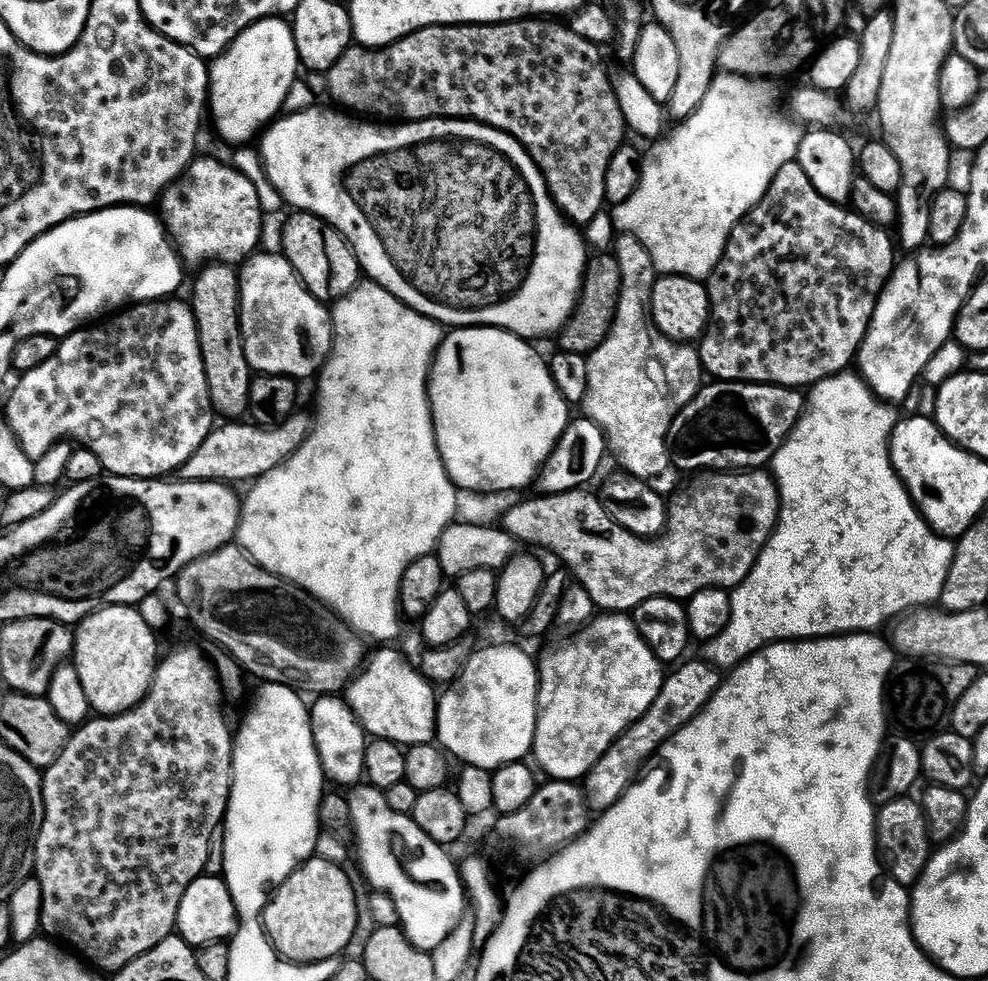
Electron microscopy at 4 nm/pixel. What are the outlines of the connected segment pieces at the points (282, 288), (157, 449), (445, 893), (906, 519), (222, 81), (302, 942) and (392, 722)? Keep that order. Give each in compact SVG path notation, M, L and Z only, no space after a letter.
M257 251L248 257L239 269L240 274L240 329L244 349L253 373L266 376L290 376L297 382L305 382L323 369L332 353L332 314L329 305L314 298L299 274L283 256L272 252Z
M165 298L162 300L146 300L142 304L133 304L109 315L105 324L101 322L85 326L79 332L63 337L59 341L54 358L50 362L42 362L38 370L30 370L19 377L16 389L8 400L6 419L14 430L22 450L32 460L38 461L46 450L53 448L57 442L75 442L77 445L90 449L98 454L98 462L102 462L105 473L113 476L129 476L135 480L155 480L167 477L167 472L179 473L181 466L200 449L208 435L214 431L212 416L214 409L210 398L210 386L206 386L206 366L202 362L202 346L198 342L198 326L192 313L191 303L180 301L180 298Z
M361 782L347 793L351 831L356 831L356 844L360 847L358 861L368 883L377 892L386 892L394 898L400 915L399 927L416 946L424 952L432 952L446 942L446 938L465 919L466 889L461 869L447 856L445 845L434 842L425 834L411 816L390 810L383 791L373 784Z
M852 370L839 372L837 376L831 376L822 382L812 385L810 391L807 393L804 412L800 416L799 422L797 422L796 427L793 428L792 433L789 434L788 439L784 441L784 445L777 450L776 457L772 459L770 465L770 471L775 479L777 488L780 490L780 519L776 522L776 531L772 533L764 549L760 551L760 556L756 560L756 565L750 570L750 574L739 586L737 586L737 588L731 589L730 595L732 598L732 605L730 606L730 622L726 622L726 630L722 630L722 634L718 634L718 638L709 640L703 645L703 659L711 664L713 668L717 670L731 670L736 668L754 653L761 652L767 644L779 644L785 640L815 640L817 638L827 638L830 636L846 636L849 634L865 634L864 632L872 632L875 628L882 627L887 620L889 620L889 622L893 621L901 614L906 614L917 608L935 605L937 601L939 601L942 588L946 583L946 576L949 574L951 563L954 560L956 545L949 537L940 536L926 521L924 521L924 517L920 515L919 510L916 509L916 505L912 503L912 495L904 489L904 484L901 482L900 476L892 469L892 458L888 454L888 445L892 438L892 431L895 430L898 423L898 415L896 416L895 411L897 412L897 409L893 407L891 403L881 400L879 396L876 396L875 393L872 392L872 387L864 381L863 376Z
M269 18L251 24L221 56L211 61L208 74L208 99L210 101L210 120L216 123L220 136L235 146L249 143L251 136L259 137L281 115L286 94L298 79L301 71L298 46L294 42L291 23L284 18Z
M313 858L293 870L273 891L264 908L264 933L284 959L293 964L317 964L344 953L357 918L354 890L341 865Z
M390 646L385 648L388 649L371 655L365 668L349 684L346 699L352 712L360 720L365 733L375 739L393 741L404 748L433 743L438 736L439 701L435 687L413 663L406 661L402 653L390 649Z

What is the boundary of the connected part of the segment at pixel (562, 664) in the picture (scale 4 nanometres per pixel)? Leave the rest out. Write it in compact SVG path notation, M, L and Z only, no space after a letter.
M600 614L595 618L588 621L583 625L575 634L569 635L569 638L565 644L560 644L557 648L552 648L544 657L539 657L538 671L540 674L540 702L538 705L538 711L536 713L536 737L532 743L532 752L534 757L536 756L535 763L540 763L539 771L545 772L545 777L552 780L566 780L569 782L583 781L584 777L588 775L588 771L600 761L606 754L606 750L610 750L610 746L617 738L624 733L624 731L640 720L650 710L650 706L654 702L654 698L658 698L658 694L662 690L664 685L664 678L666 675L665 665L660 663L660 659L657 658L650 650L650 646L646 646L646 642L642 638L642 634L638 634L636 624L633 622L631 615L628 614Z

